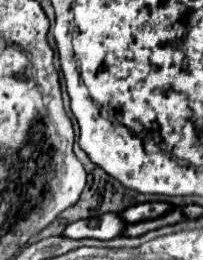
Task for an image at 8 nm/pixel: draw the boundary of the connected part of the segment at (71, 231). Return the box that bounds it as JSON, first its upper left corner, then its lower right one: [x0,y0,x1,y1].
[62,213,124,239]

